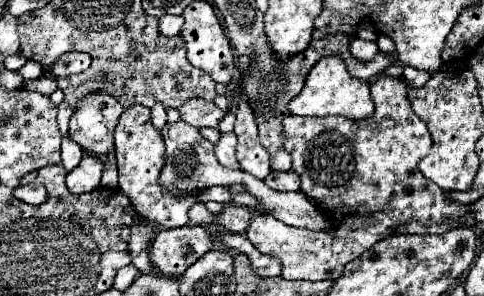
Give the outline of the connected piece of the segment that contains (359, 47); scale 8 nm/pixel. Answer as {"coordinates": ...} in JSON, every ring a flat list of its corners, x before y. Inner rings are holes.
{"coordinates":[[352,39,352,43,350,43,350,53,358,59,358,61,362,61,362,63,368,63,368,61,372,61,376,55,378,55,378,45,376,43,372,43,372,41,364,41,364,39]]}

